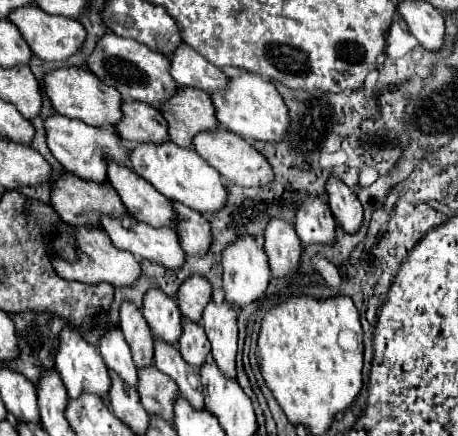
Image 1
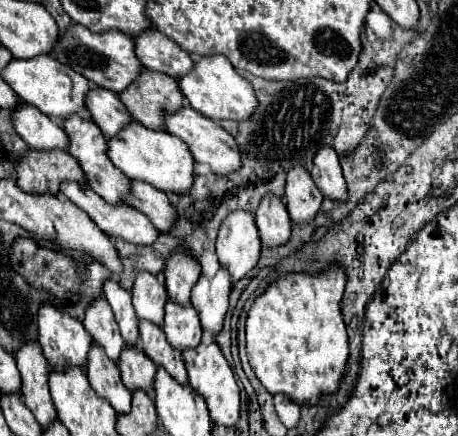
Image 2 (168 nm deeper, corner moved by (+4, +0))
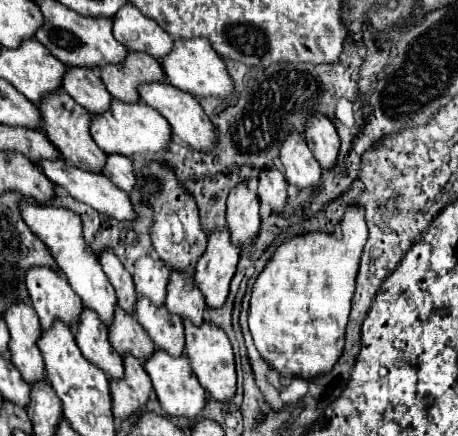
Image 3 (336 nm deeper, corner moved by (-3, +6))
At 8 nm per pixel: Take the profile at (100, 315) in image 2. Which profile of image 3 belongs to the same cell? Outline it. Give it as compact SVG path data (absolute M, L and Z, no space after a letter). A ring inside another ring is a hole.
M26 200L20 202L20 212L24 216L24 222L32 228L32 232L36 232L46 242L46 246L52 250L60 270L66 274L72 290L82 298L84 306L92 308L104 324L112 324L114 310L116 310L116 304L118 304L116 292L114 292L112 284L108 282L106 274L102 272L102 266L100 266L98 258L94 256L94 252L86 246L86 242L82 238L80 218L66 208L38 206L38 204L28 204Z

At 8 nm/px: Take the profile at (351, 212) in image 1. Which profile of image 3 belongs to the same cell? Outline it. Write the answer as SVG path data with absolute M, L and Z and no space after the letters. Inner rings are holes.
M314 116L308 120L306 142L316 156L316 162L324 170L332 170L340 154L340 138L334 124L324 116Z

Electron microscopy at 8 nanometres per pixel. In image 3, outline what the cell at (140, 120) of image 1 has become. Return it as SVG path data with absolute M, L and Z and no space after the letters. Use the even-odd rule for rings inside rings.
M70 68L62 88L92 114L104 114L112 104L112 94L106 92L104 82L90 68Z

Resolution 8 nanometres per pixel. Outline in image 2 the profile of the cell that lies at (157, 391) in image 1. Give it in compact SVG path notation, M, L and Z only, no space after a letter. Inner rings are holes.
M125 346L117 360L117 368L121 372L121 380L129 390L145 390L153 394L153 378L157 366L141 352L139 346Z

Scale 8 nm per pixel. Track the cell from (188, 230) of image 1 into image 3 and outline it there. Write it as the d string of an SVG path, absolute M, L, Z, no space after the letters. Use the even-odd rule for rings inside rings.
M110 154L108 164L104 168L104 176L110 178L118 188L124 192L132 192L136 186L136 174L134 174L134 164L130 158L124 158L120 154Z

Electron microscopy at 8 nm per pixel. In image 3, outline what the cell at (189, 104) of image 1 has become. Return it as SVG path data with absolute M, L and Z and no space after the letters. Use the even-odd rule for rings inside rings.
M130 50L128 58L120 64L108 64L100 70L100 78L104 80L108 92L122 102L140 102L138 88L144 84L164 82L164 70L160 68L160 60L152 58L144 52Z

